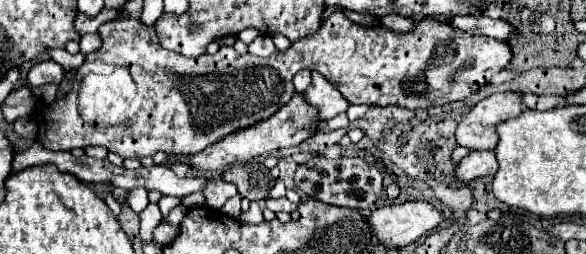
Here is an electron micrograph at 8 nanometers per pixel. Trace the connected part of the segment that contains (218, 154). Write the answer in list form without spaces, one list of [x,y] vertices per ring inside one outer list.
[[[295,93],[295,97],[287,105],[283,105],[281,111],[271,115],[269,119],[263,119],[263,121],[251,125],[251,127],[239,129],[239,131],[235,131],[235,135],[223,137],[221,141],[213,143],[211,147],[203,149],[201,153],[183,155],[183,157],[169,157],[169,163],[181,161],[181,163],[185,163],[185,165],[189,165],[197,171],[203,171],[203,173],[225,169],[225,167],[235,165],[235,163],[247,163],[247,161],[251,161],[253,157],[259,157],[259,155],[269,155],[275,149],[295,147],[315,131],[315,125],[317,125],[315,111],[311,111],[311,107],[307,107],[307,103],[303,103],[301,93]]]

